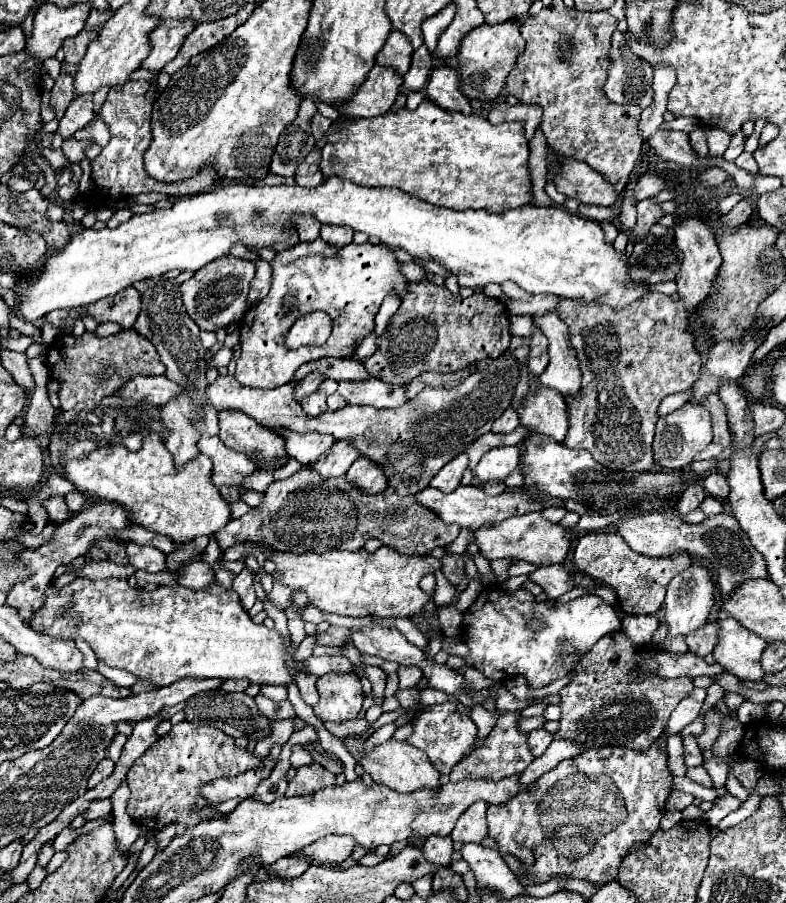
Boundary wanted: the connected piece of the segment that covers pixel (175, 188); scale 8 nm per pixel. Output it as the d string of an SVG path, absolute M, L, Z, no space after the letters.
M132 80L126 82L126 86L120 86L118 90L110 90L104 106L100 108L100 116L110 128L110 142L102 148L102 152L92 160L92 180L94 180L94 190L98 194L104 194L106 198L126 198L126 196L136 196L140 192L162 192L162 194L172 194L172 196L186 196L186 194L200 194L202 190L212 190L220 180L214 174L212 168L204 168L198 176L174 184L162 184L152 180L144 172L144 162L142 156L146 148L150 146L150 112L152 104L146 102L146 92L152 84L148 80Z

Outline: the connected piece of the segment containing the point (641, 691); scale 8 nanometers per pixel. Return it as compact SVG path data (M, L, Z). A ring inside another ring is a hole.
M622 632L608 634L606 638L600 638L576 666L576 676L570 680L568 686L560 690L562 702L562 718L560 718L560 730L554 734L554 738L574 738L576 742L582 742L586 748L594 746L630 746L636 750L646 750L650 742L654 742L662 730L666 728L666 722L672 714L672 710L678 706L680 700L692 694L694 682L692 678L676 678L676 680L666 680L666 678L626 678L628 670L634 670L634 662L638 662L638 650L634 650L630 640Z

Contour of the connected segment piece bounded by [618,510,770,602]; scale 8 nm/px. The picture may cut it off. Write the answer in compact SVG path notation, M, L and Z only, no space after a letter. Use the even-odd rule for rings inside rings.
M672 510L668 514L658 512L658 514L644 514L642 518L626 518L626 522L618 522L618 534L622 534L622 538L632 550L646 556L670 558L678 552L686 552L694 558L704 560L704 564L714 576L722 602L728 602L734 590L742 586L742 582L756 578L770 578L762 554L746 538L746 532L740 526L734 526L734 522L738 520L732 514L722 512L706 518L702 524L688 524L680 518L678 510Z

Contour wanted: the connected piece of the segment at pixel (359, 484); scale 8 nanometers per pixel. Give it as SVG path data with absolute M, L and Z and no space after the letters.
M362 456L348 468L346 480L364 494L382 494L386 490L386 478L382 470L378 470L378 466Z

